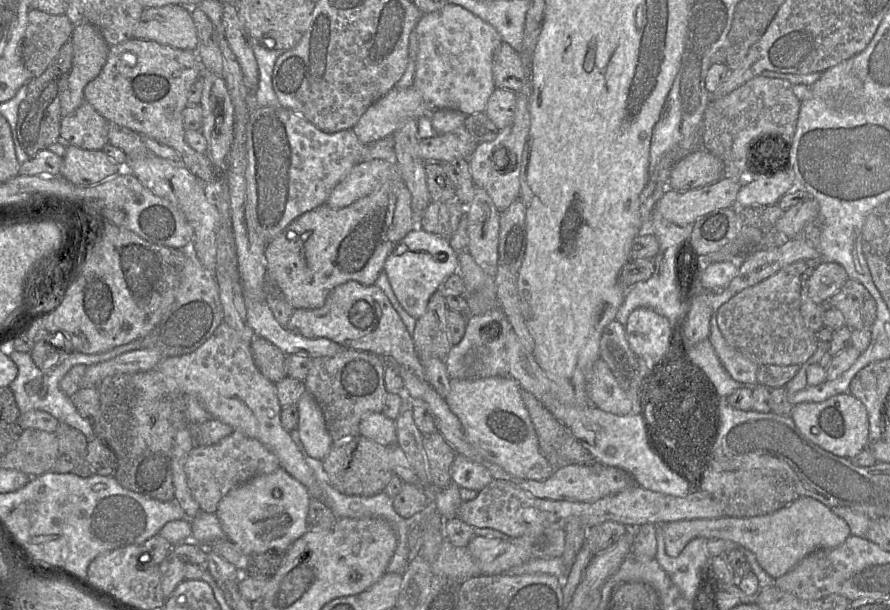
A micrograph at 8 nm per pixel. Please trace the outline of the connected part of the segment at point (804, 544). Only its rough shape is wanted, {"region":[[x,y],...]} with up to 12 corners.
{"region":[[810,497],[767,515],[671,521],[666,552],[695,538],[753,552],[774,579],[851,535]]}

